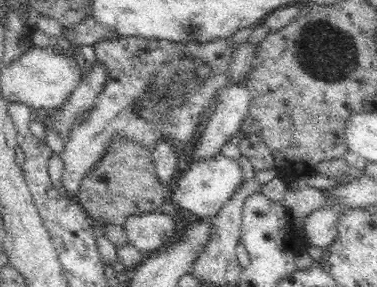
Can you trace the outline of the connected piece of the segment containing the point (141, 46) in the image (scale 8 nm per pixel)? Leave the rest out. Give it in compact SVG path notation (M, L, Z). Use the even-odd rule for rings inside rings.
M101 37L92 47L98 64L106 69L107 80L103 92L97 97L94 107L88 111L85 121L75 126L69 137L64 140L60 153L64 163L63 188L68 195L77 195L81 183L87 173L96 166L103 157L110 143L121 136L129 141L139 142L143 148L152 151L155 142L167 140L175 148L177 157L185 151L187 145L195 145L193 139L198 139L198 126L203 123L206 106L210 104L216 94L220 94L227 85L227 69L233 61L236 45L226 41L229 37L198 43L195 41L176 43L144 37Z

